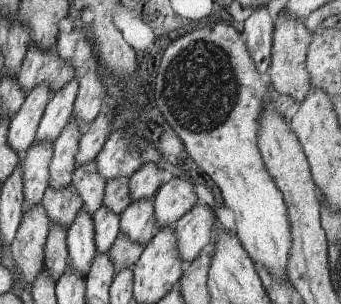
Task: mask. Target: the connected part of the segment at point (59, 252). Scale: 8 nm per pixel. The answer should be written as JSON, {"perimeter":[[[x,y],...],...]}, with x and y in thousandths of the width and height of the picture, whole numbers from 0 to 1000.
{"perimeter":[[[152,734],[132,799],[129,878],[138,878],[150,918],[167,928],[202,875],[196,813],[199,750]]]}

